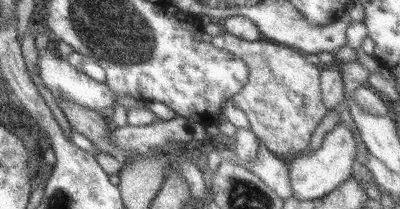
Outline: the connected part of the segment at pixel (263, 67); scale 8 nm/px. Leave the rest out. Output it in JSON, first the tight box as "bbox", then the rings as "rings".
{"bbox":[212,30,326,161],"rings":[[[223,30],[212,36],[212,45],[228,50],[249,66],[248,83],[231,99],[248,116],[254,135],[285,161],[306,151],[316,125],[326,113],[320,69],[310,65],[294,48],[266,39],[244,41]]]}

